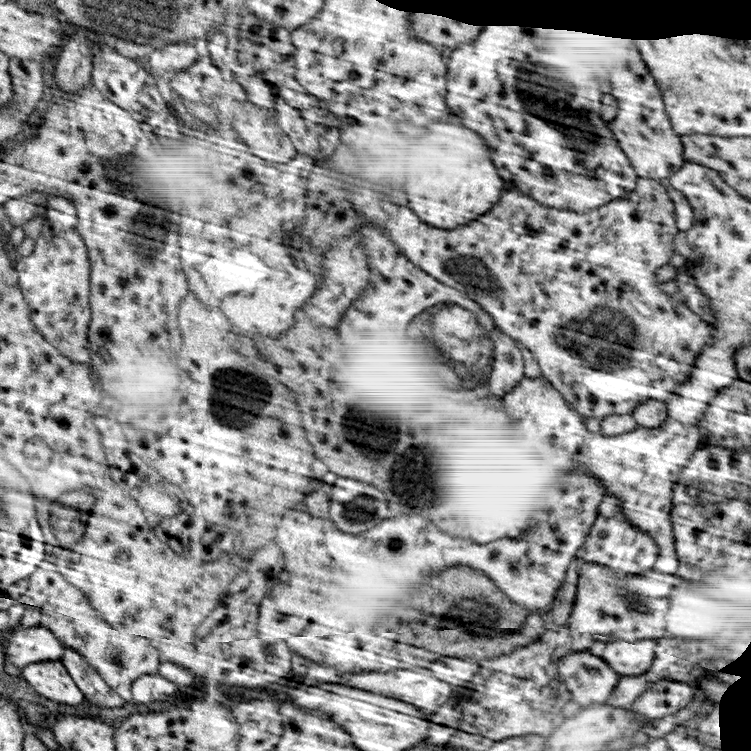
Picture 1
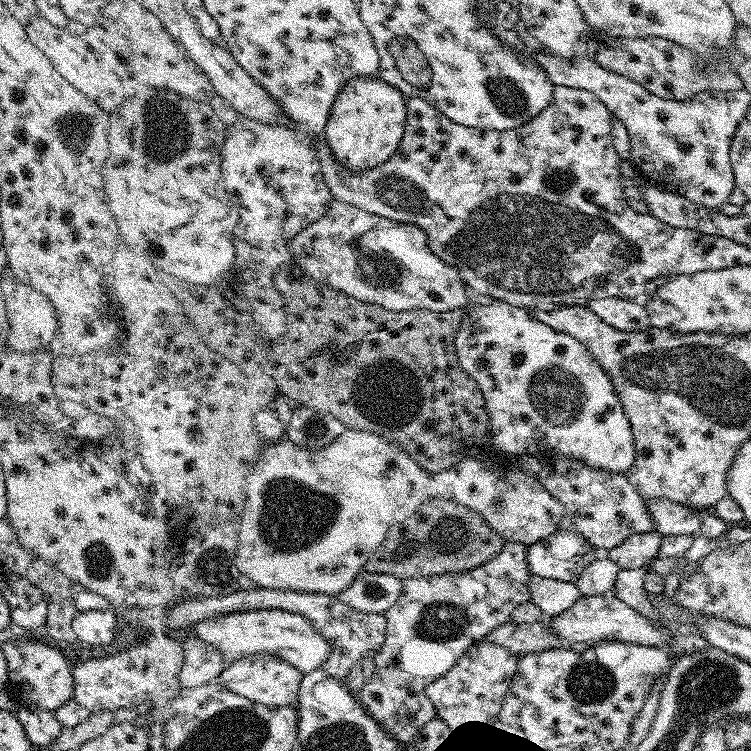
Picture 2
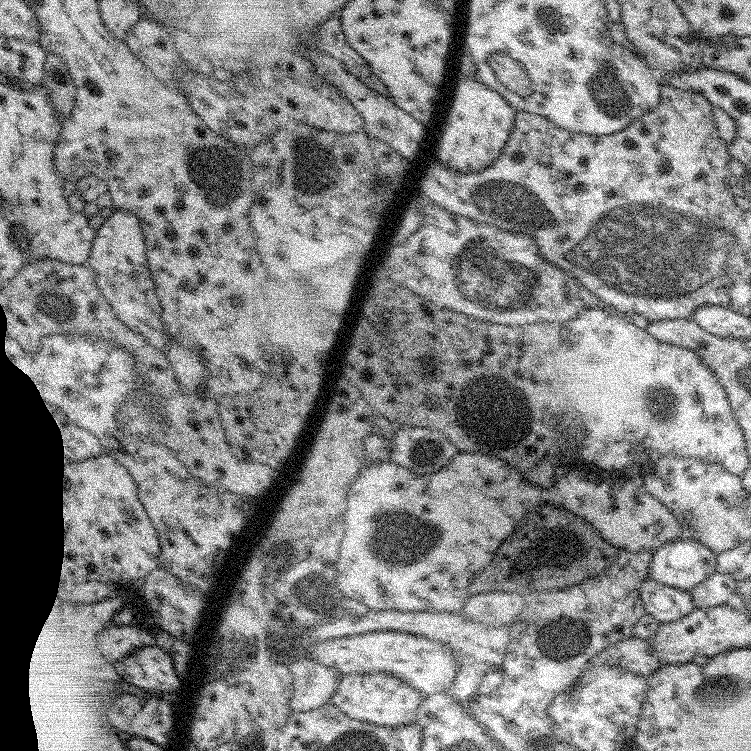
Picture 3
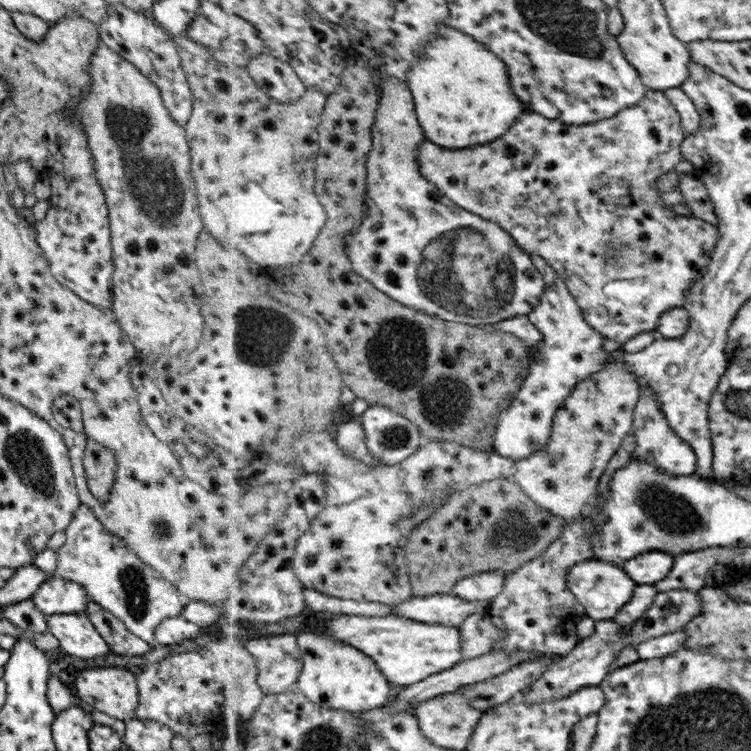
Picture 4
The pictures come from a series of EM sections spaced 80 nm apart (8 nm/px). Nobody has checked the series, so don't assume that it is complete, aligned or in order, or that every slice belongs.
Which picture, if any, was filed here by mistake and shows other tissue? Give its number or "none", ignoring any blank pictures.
none

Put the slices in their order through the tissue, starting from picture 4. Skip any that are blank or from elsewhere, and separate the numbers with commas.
4, 1, 3, 2

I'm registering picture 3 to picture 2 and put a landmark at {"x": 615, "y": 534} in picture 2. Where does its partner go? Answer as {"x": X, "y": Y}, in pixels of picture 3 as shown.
{"x": 732, "y": 541}

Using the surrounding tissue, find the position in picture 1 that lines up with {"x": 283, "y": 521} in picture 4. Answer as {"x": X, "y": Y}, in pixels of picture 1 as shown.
{"x": 245, "y": 584}

